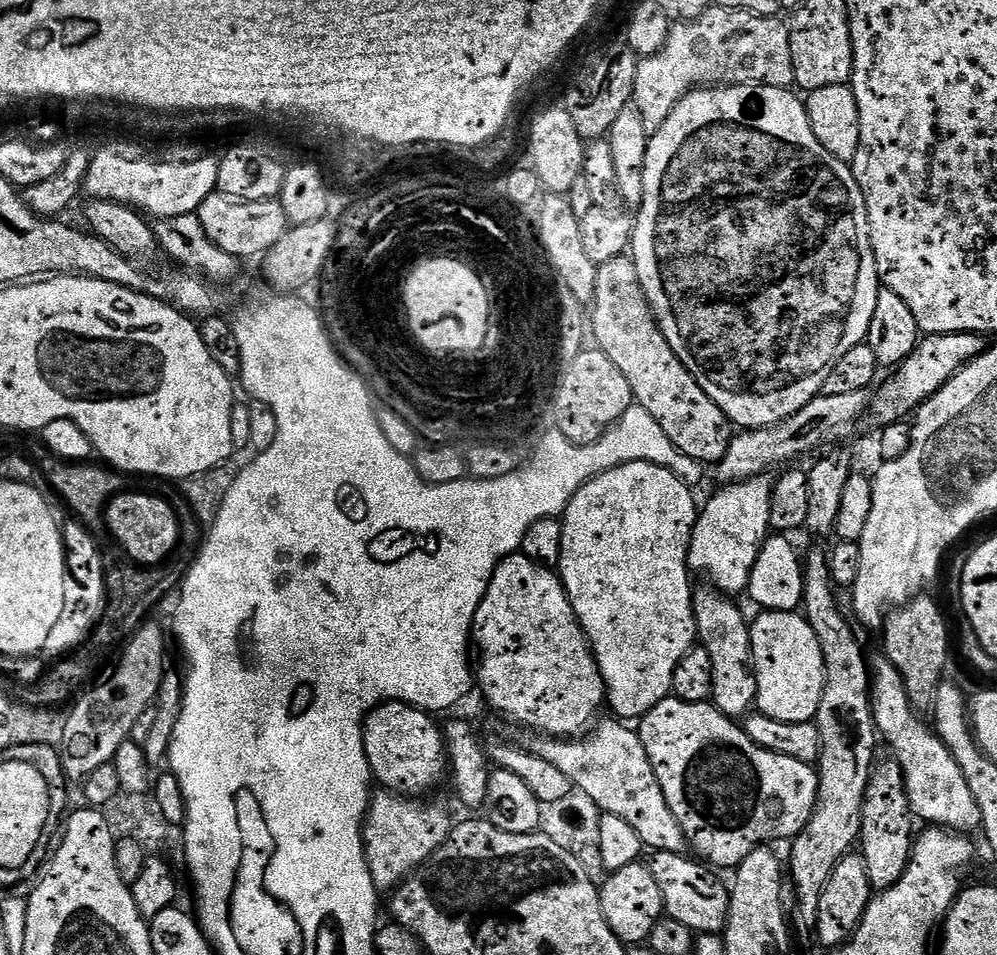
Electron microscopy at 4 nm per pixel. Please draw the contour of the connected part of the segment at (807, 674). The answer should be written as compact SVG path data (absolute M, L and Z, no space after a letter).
M767 610L759 613L760 617L750 624L752 633L752 667L756 674L756 703L759 715L769 716L778 722L813 722L818 714L818 702L822 702L822 690L824 689L824 663L822 662L822 646L818 646L818 638L814 630L810 630L807 620L799 611L794 612L770 612Z

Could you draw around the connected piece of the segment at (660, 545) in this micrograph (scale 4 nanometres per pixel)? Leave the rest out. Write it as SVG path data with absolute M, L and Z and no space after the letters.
M639 460L606 470L590 482L583 484L578 490L578 494L574 494L574 498L570 498L570 502L562 513L562 558L560 559L558 575L570 598L570 606L582 626L584 635L588 638L588 643L592 646L592 652L596 655L596 661L604 679L607 707L609 709L612 707L617 712L615 715L624 722L639 721L650 709L658 706L658 702L669 699L672 692L674 670L678 666L678 662L682 662L682 658L698 640L696 615L692 609L694 584L688 581L688 576L690 577L688 547L692 541L692 531L698 515L698 500L696 504L692 492L693 489L685 484L679 476L674 475L669 468L663 468L657 464L647 464Z

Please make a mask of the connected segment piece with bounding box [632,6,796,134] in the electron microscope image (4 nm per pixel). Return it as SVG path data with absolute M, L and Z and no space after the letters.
M709 6L707 10L700 16L698 20L681 20L673 23L668 29L668 40L664 43L664 50L658 56L646 56L641 59L638 66L638 75L634 78L634 94L632 95L634 107L642 114L642 122L646 122L646 130L648 133L662 130L662 122L666 122L666 118L670 118L670 114L674 110L674 106L678 106L678 102L683 96L701 86L727 86L729 84L765 84L766 86L774 86L775 88L791 89L796 83L794 78L794 54L790 54L790 38L792 37L791 27L787 23L784 24L780 18L776 16L757 16L754 12L743 12L737 8L717 8Z

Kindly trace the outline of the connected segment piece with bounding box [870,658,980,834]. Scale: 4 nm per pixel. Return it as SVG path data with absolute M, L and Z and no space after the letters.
M887 658L873 663L870 668L870 695L872 713L877 733L892 747L891 755L900 763L904 775L904 785L908 791L908 806L917 821L925 820L928 826L947 828L957 834L972 834L980 828L978 802L966 786L954 754L946 750L939 736L931 727L923 724L921 717L913 708L906 694L904 679L898 674L895 666Z

